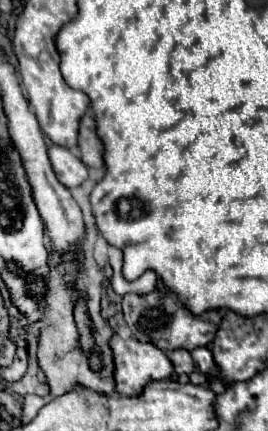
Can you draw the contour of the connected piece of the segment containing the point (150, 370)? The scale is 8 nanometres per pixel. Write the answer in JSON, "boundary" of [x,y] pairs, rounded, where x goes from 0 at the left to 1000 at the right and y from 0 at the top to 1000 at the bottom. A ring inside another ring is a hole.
{"boundary":[[[418,775],[410,807],[425,826],[425,886],[448,919],[515,919],[567,882],[619,882],[649,849],[627,826],[567,794],[515,794],[500,780],[463,789]]]}

